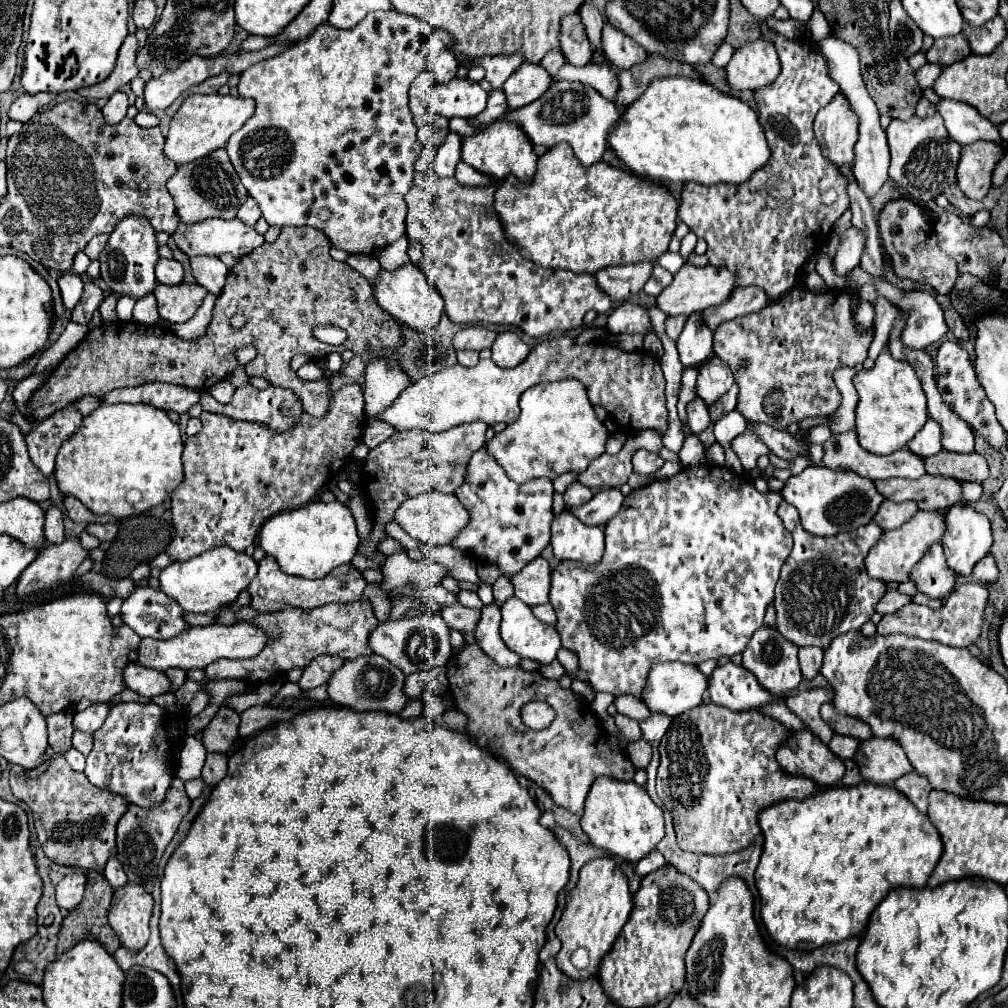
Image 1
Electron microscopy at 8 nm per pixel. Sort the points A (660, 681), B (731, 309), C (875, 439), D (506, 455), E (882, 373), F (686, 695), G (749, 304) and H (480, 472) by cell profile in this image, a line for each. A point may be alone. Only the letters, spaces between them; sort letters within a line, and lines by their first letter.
A F
B G
C E
D
H

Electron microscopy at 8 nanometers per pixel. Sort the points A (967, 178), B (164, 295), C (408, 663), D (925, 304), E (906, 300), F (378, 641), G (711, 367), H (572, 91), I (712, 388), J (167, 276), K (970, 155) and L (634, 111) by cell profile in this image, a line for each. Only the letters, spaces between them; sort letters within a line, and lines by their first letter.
A K
B
C F
D E
G I
H
J
L

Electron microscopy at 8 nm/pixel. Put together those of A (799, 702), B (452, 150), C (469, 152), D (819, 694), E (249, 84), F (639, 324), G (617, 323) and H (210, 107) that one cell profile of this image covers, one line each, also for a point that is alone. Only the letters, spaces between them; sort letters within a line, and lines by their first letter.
A D
B
C
E
F G
H

